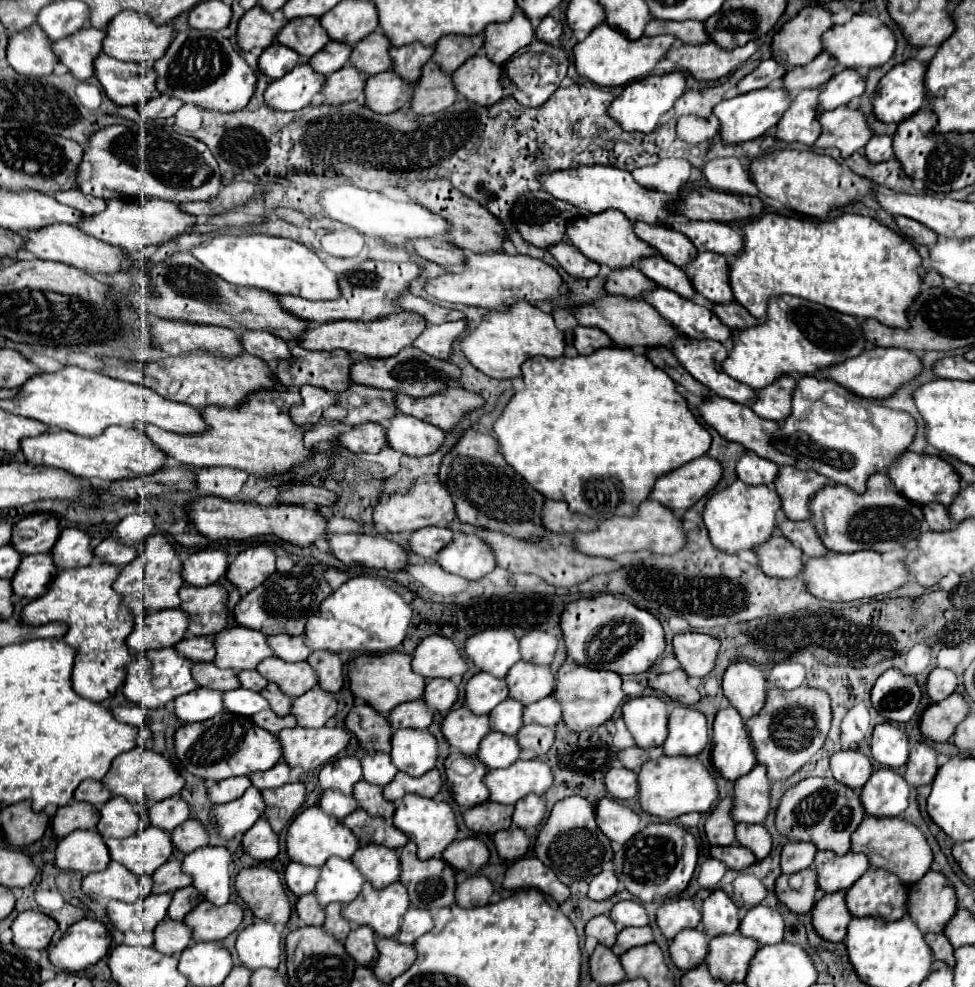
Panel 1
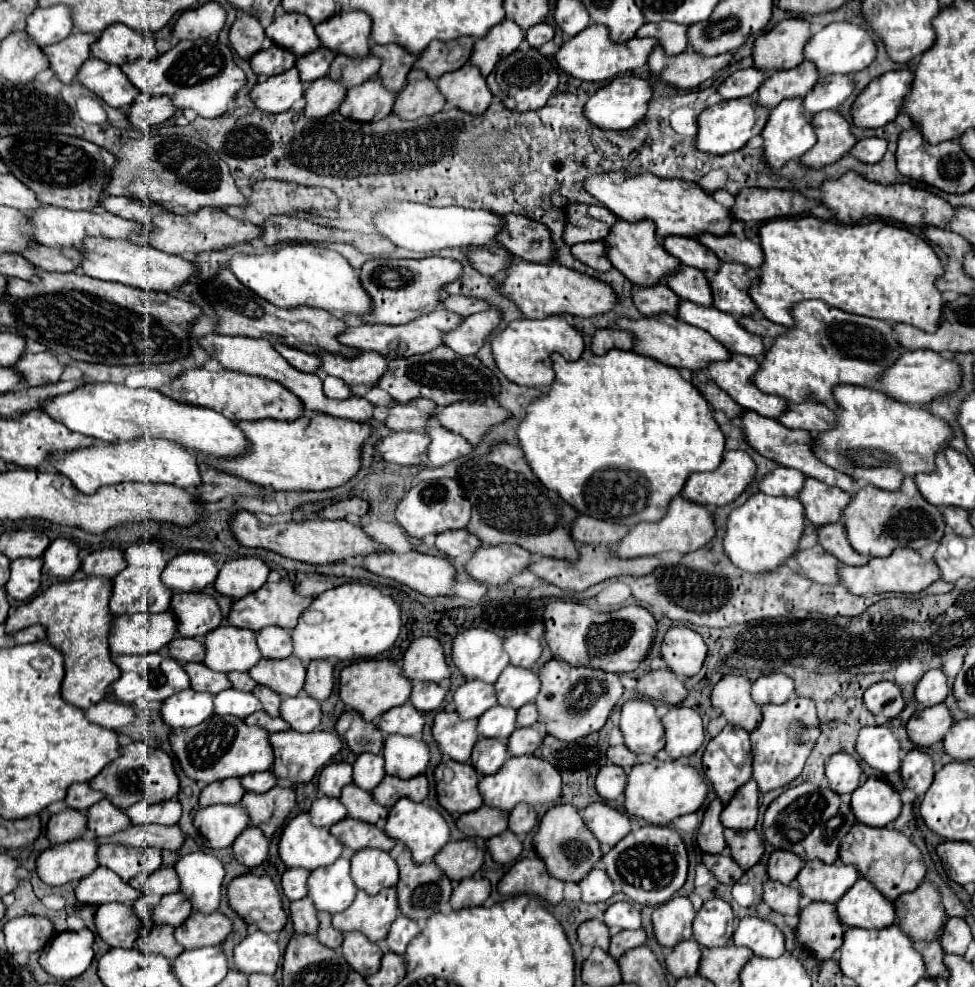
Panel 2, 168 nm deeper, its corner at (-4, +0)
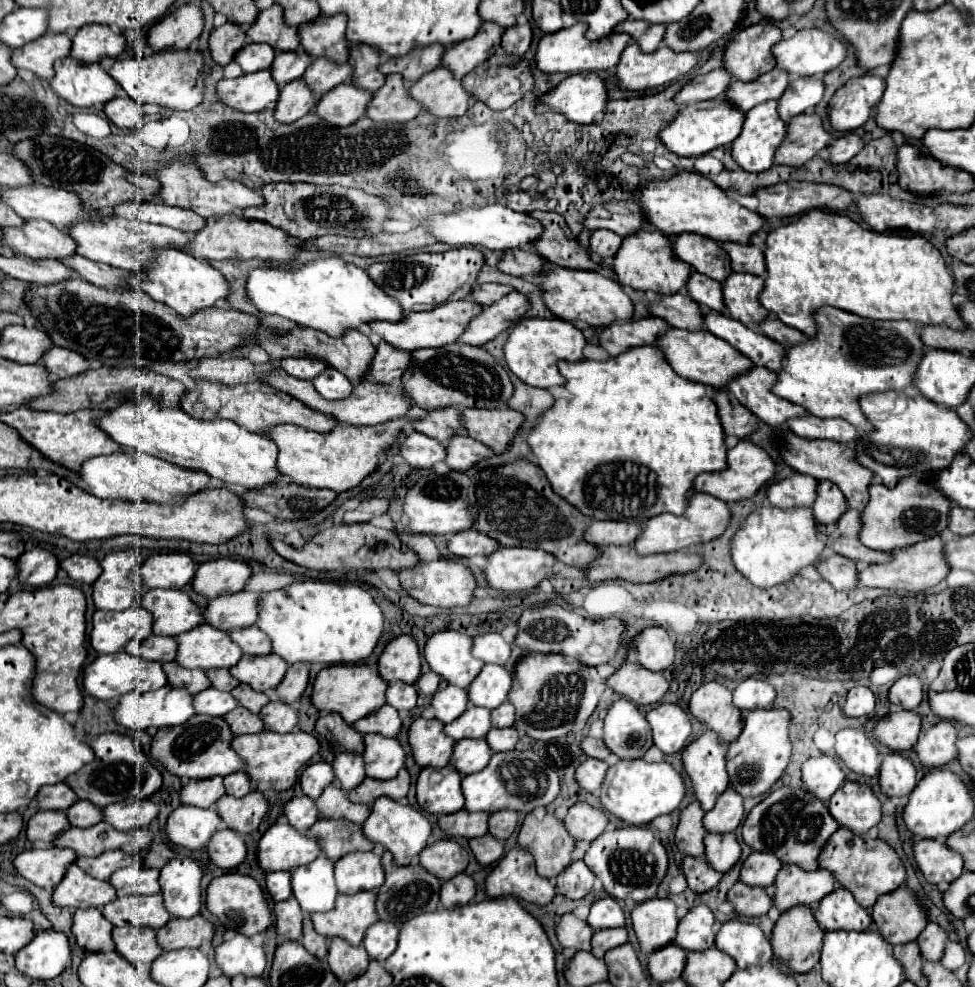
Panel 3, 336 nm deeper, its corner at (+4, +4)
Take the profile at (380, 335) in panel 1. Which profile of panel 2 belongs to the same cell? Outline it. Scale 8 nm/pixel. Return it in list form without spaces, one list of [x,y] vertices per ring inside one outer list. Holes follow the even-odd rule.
[[[433,311],[429,315],[417,317],[415,321],[407,323],[407,325],[373,325],[373,323],[361,323],[357,327],[349,327],[345,333],[341,333],[341,343],[343,345],[351,345],[351,347],[361,347],[361,351],[377,351],[389,359],[397,359],[397,357],[411,357],[411,355],[419,355],[419,353],[427,353],[433,351],[433,347],[443,345],[441,339],[445,333],[453,331],[453,327],[459,327],[463,323],[463,319],[459,315],[453,315],[453,311]]]

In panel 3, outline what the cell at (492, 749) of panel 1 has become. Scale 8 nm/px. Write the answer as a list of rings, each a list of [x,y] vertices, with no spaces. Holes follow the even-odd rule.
[[[461,739],[455,743],[451,765],[461,771],[461,775],[479,773],[487,767],[493,751],[489,749],[485,739]]]

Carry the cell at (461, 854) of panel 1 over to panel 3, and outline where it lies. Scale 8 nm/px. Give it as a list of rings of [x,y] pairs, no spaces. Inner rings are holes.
[[[441,839],[425,847],[419,859],[421,867],[429,869],[429,873],[437,875],[441,881],[449,881],[451,877],[465,871],[469,863],[469,853],[455,839]]]

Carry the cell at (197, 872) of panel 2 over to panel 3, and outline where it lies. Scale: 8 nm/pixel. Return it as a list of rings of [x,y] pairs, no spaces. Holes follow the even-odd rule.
[[[175,857],[159,877],[165,907],[173,917],[193,917],[201,909],[201,879],[203,869],[191,857]]]

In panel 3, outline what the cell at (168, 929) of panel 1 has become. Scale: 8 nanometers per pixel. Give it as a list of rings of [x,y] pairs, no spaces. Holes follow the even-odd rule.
[[[115,927],[113,941],[117,945],[117,951],[121,955],[127,953],[127,959],[131,963],[153,963],[163,951],[157,943],[157,931],[149,927]]]

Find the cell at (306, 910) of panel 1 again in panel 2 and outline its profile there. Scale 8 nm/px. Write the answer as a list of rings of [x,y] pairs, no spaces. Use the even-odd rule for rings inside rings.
[[[307,897],[293,901],[289,905],[289,913],[291,913],[291,919],[293,919],[295,933],[309,933],[309,935],[317,933],[317,927],[319,927],[317,911]]]

